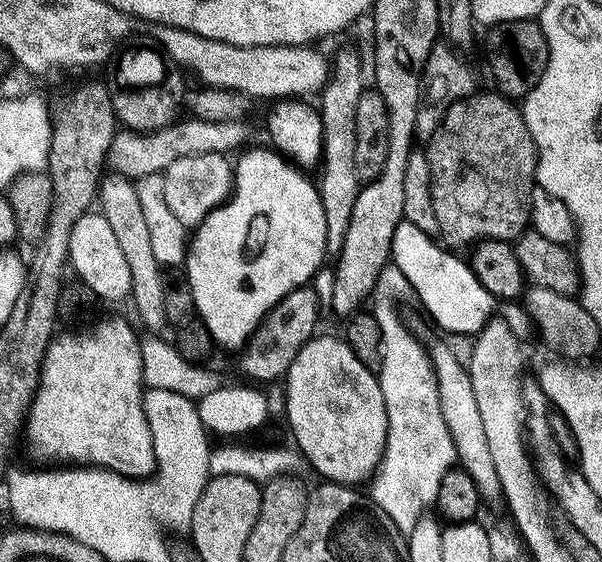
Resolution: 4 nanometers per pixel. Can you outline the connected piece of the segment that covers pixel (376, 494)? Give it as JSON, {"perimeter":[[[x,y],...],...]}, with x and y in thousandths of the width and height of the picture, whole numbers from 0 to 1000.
{"perimeter":[[[654,472],[640,473],[625,507],[625,546],[615,552],[628,569],[628,584],[635,584],[638,639],[628,671],[635,712],[641,712],[645,749],[641,797],[625,842],[615,852],[615,884],[669,947],[681,947],[698,922],[713,913],[728,883],[734,847],[741,847],[741,840],[761,822],[754,783],[736,747],[723,655],[713,625],[684,596],[683,584],[658,553],[658,530],[678,523],[679,516],[668,484]]]}

